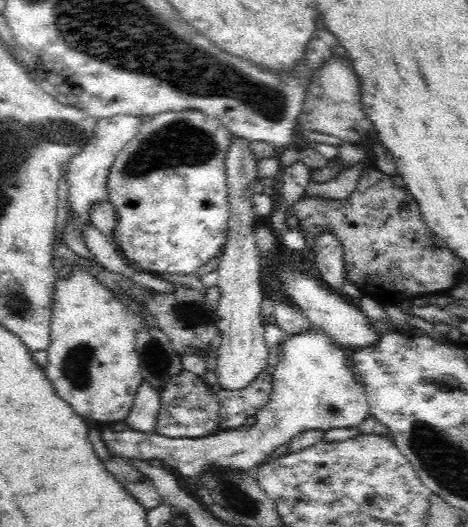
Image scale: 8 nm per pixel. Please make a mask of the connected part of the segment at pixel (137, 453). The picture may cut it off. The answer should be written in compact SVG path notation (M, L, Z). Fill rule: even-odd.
M321 329L299 335L291 335L278 346L278 362L273 373L273 391L268 404L257 412L257 421L249 427L219 430L205 437L168 437L156 432L140 432L134 429L112 431L100 430L100 438L110 453L128 459L149 461L157 458L167 468L179 471L179 474L193 480L196 476L208 472L210 468L217 470L237 470L254 473L260 462L272 454L276 448L287 445L292 438L308 430L332 430L332 428L359 428L360 424L371 415L366 389L358 378L354 366L348 357L348 351L341 348Z

